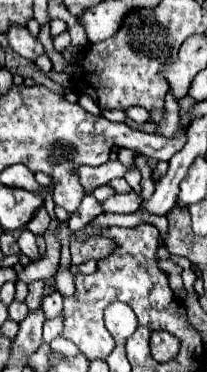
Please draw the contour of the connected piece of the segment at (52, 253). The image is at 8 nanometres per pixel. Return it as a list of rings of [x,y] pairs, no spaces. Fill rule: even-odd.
[[[58,222],[56,228],[50,228],[46,234],[44,234],[44,240],[46,242],[52,242],[52,246],[48,248],[46,252],[46,258],[40,260],[40,262],[30,262],[20,274],[18,274],[18,280],[22,282],[32,282],[32,280],[44,280],[48,276],[54,276],[56,270],[58,270],[58,262],[60,262],[60,252],[62,252],[62,244],[56,236],[58,228],[62,226],[62,222]]]

